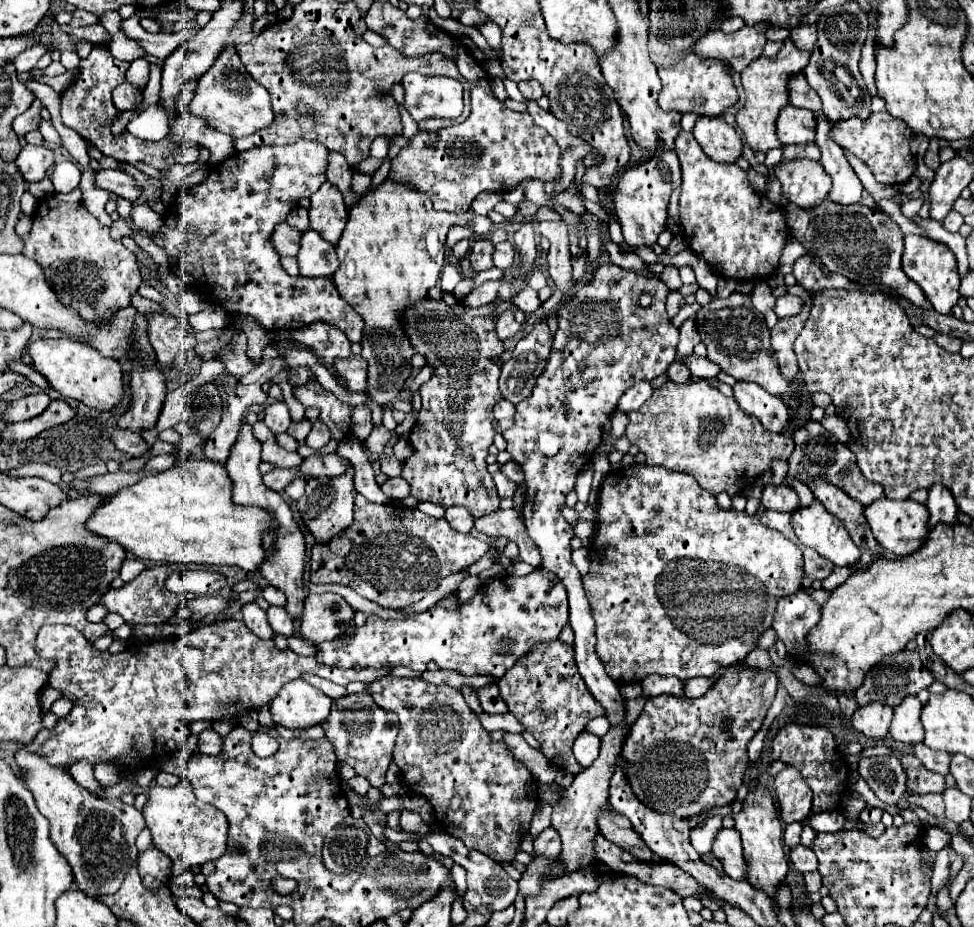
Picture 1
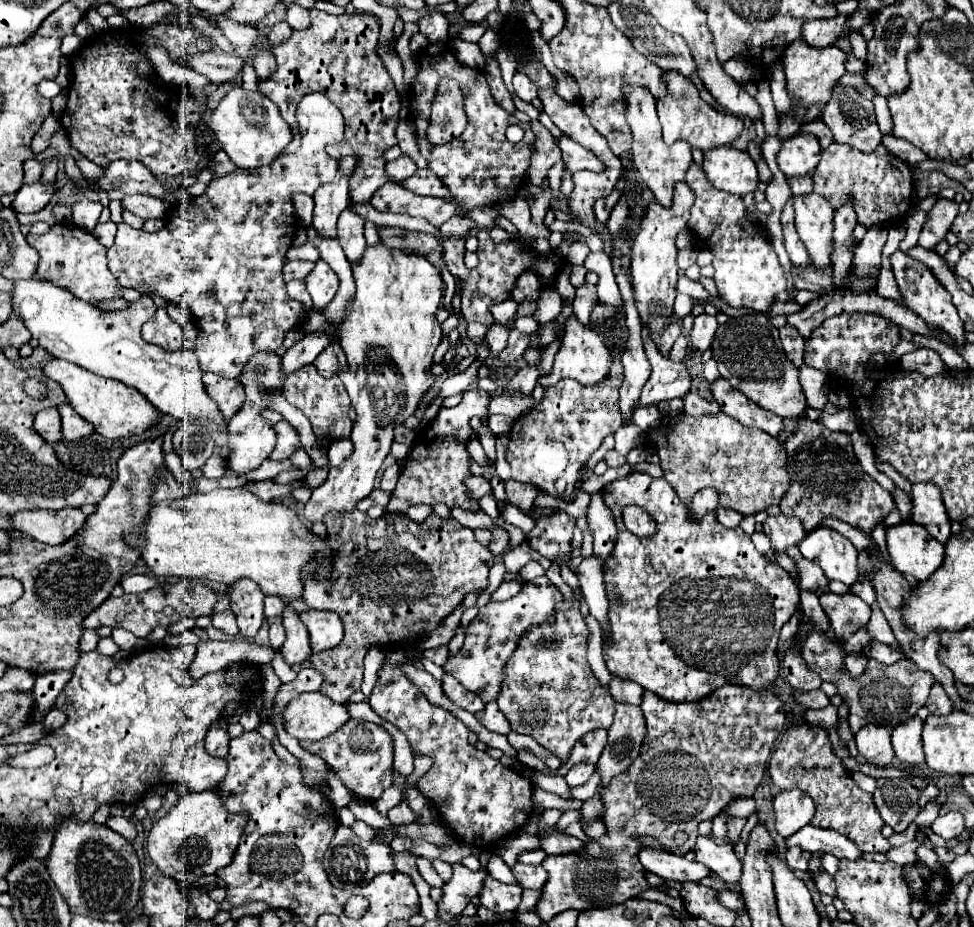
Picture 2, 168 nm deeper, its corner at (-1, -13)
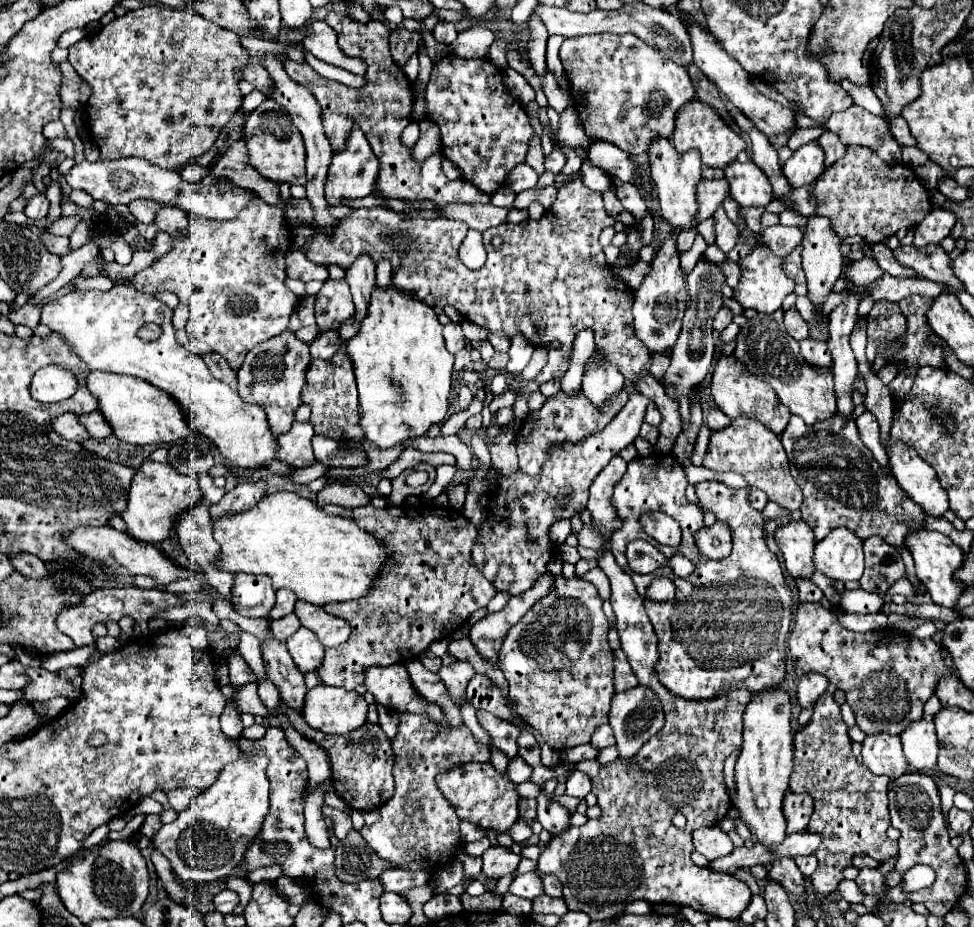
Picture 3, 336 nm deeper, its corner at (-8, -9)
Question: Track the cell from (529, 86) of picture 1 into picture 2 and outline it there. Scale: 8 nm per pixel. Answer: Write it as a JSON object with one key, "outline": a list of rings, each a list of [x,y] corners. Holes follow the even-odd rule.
{"outline":[[[515,73],[513,87],[515,87],[517,97],[523,99],[523,101],[533,101],[537,97],[537,85],[523,73]]]}

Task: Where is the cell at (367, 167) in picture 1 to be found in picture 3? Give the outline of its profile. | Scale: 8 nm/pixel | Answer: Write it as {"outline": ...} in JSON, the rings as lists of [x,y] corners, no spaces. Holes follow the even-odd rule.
{"outline":[[[420,119],[418,125],[420,125],[420,137],[412,147],[412,159],[424,161],[428,159],[428,155],[434,155],[436,151],[440,151],[440,129],[428,119]]]}

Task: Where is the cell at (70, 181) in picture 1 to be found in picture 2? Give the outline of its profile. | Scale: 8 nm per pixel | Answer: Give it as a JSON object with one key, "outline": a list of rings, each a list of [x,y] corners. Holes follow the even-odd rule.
{"outline":[[[75,195],[69,197],[69,205],[73,209],[73,221],[77,227],[85,227],[85,231],[93,233],[95,225],[99,223],[99,215],[103,211],[101,203],[93,203],[87,197],[83,197],[81,201],[75,201]]]}

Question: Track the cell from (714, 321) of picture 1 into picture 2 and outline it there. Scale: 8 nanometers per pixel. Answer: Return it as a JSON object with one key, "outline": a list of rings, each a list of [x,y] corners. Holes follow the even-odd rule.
{"outline":[[[767,315],[731,317],[725,325],[719,325],[711,349],[715,351],[713,359],[719,365],[719,375],[729,379],[735,389],[755,403],[783,419],[805,413],[807,399],[799,383],[799,369],[787,359],[779,341],[779,331],[771,325]]]}

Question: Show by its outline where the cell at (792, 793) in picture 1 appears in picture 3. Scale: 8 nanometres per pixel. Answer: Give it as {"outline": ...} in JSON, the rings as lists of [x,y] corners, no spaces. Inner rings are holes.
{"outline":[[[788,791],[782,805],[784,817],[788,821],[788,833],[798,833],[808,827],[808,819],[812,815],[812,797],[808,793],[792,793]]]}

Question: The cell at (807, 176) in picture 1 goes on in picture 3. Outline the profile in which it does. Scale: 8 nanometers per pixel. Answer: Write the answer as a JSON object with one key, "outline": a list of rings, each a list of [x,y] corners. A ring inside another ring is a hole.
{"outline":[[[820,215],[808,217],[808,225],[804,229],[804,243],[802,243],[802,247],[804,247],[802,249],[802,267],[804,267],[804,273],[808,279],[808,297],[816,305],[818,311],[820,311],[822,301],[830,293],[832,285],[842,275],[844,257],[840,251],[840,243],[842,243],[842,239],[836,239],[836,231],[832,231],[832,223],[828,223],[828,219],[824,219]]]}

